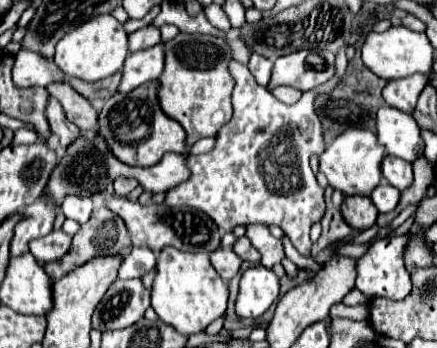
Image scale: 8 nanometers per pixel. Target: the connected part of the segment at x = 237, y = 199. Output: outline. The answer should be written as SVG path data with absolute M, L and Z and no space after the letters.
M341 48L333 78L303 92L297 104L285 106L267 92L267 88L255 82L245 64L231 58L229 70L237 82L233 90L233 118L219 130L217 146L211 152L187 156L191 176L165 192L165 204L199 208L227 232L239 224L277 224L291 238L297 252L309 256L313 246L309 228L325 214L323 190L309 166L311 156L325 150L323 128L315 114L315 100L321 94L329 94L339 84L345 68L347 56L345 48Z

